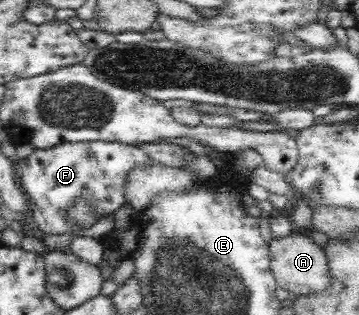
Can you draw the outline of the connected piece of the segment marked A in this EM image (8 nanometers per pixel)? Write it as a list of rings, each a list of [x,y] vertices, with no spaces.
[[[293,230],[285,239],[272,239],[268,245],[272,274],[279,289],[287,290],[295,297],[323,294],[332,286],[332,273],[323,248],[308,236]]]

